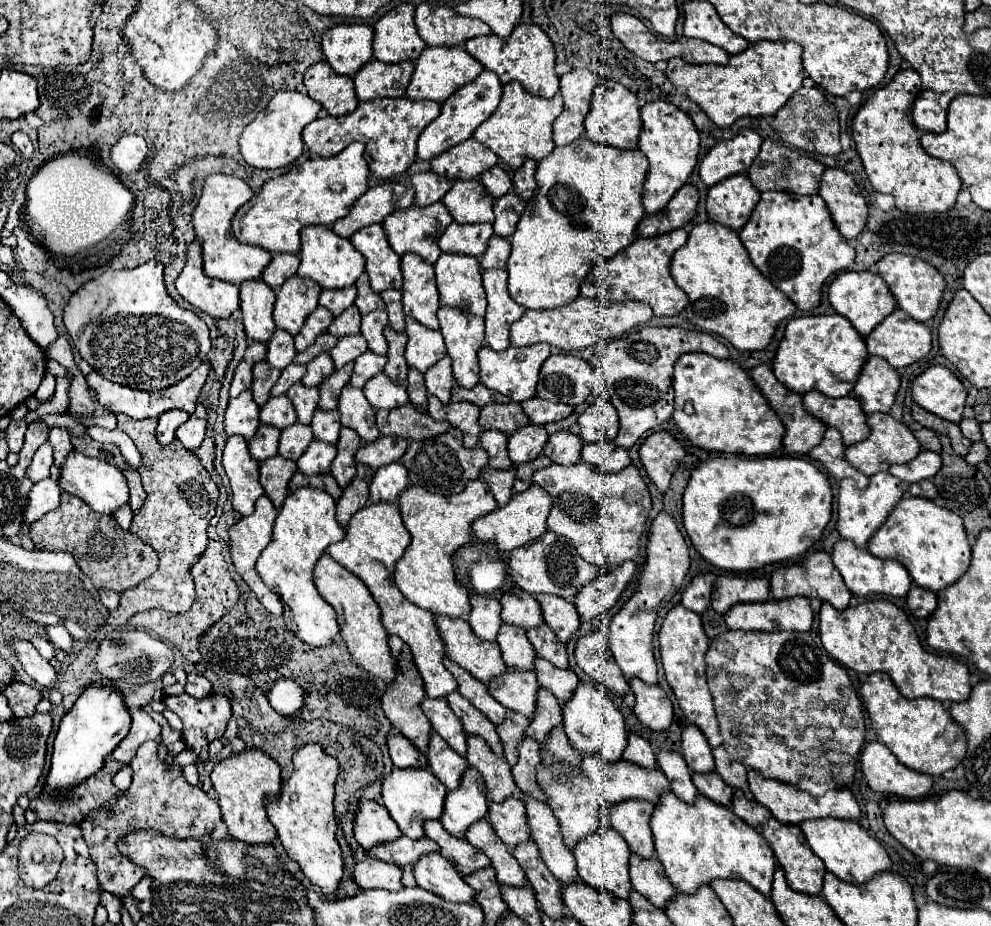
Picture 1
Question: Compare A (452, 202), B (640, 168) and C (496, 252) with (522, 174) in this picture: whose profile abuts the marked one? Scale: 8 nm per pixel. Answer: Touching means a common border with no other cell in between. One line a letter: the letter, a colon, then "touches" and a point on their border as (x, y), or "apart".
A: apart
B: touches (535, 183)
C: apart

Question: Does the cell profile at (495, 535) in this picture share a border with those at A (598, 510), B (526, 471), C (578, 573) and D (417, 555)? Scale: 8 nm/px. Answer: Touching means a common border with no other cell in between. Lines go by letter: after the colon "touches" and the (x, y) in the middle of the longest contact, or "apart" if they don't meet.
A: touches (551, 500)
B: touches (523, 490)
C: touches (528, 543)
D: touches (476, 519)

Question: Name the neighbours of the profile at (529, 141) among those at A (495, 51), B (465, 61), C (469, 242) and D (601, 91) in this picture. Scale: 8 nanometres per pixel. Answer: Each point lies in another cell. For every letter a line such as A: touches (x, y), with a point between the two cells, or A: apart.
A: touches (528, 91)
B: apart
C: apart
D: apart

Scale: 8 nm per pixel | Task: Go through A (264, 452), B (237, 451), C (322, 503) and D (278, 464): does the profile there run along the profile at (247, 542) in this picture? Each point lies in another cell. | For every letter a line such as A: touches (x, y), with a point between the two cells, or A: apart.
A: apart
B: touches (254, 506)
C: touches (261, 576)
D: touches (271, 502)

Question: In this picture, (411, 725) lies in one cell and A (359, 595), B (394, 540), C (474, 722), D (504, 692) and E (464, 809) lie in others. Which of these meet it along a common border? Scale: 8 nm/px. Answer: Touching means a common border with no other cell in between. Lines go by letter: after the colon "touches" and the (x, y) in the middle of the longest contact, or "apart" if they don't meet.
A: touches (393, 660)
B: touches (412, 658)
C: apart
D: apart
E: apart

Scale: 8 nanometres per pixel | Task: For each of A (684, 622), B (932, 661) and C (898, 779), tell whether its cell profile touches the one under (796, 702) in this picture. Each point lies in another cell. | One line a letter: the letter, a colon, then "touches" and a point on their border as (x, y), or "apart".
A: touches (711, 694)
B: touches (830, 655)
C: touches (861, 750)

